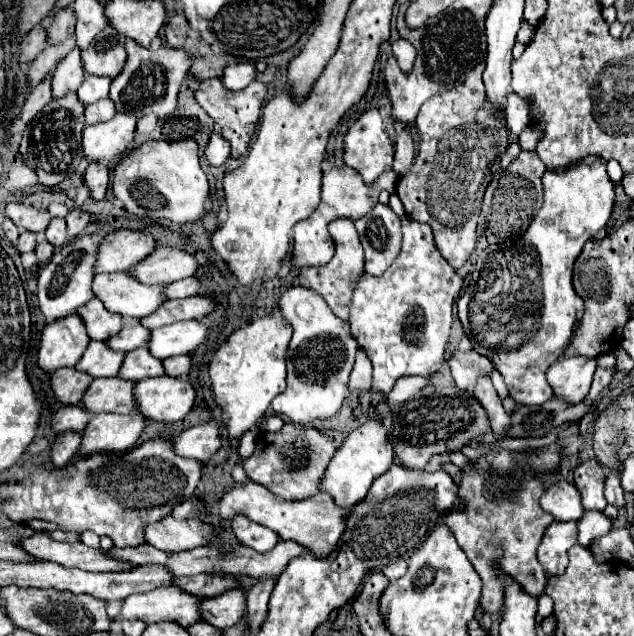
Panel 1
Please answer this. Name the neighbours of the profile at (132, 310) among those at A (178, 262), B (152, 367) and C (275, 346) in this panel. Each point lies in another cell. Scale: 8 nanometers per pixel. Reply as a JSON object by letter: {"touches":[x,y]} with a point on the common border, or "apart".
{"A":{"touches":[143,282]},"B":"apart","C":"apart"}

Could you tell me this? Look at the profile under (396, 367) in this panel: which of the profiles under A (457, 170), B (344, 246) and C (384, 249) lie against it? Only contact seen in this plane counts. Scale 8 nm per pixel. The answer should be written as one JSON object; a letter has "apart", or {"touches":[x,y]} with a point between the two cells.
{"A":{"touches":[433,239]},"B":{"touches":[352,295]},"C":{"touches":[395,258]}}

